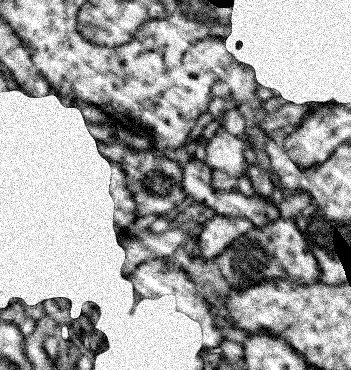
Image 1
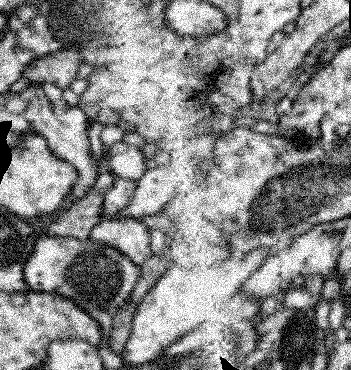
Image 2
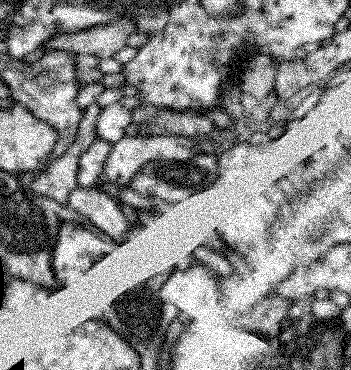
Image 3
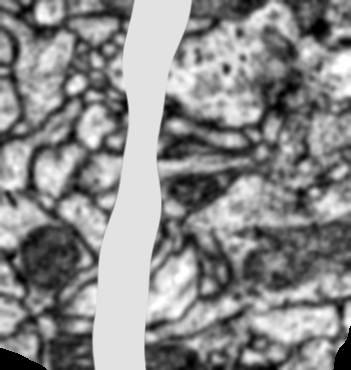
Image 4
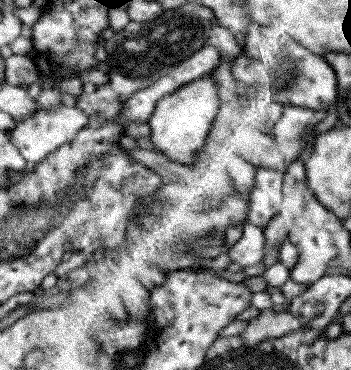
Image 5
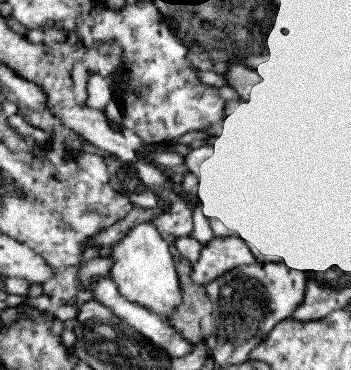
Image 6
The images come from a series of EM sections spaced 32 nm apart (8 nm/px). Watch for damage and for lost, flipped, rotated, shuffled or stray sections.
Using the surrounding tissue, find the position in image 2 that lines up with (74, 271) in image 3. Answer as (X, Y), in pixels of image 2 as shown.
(48, 276)

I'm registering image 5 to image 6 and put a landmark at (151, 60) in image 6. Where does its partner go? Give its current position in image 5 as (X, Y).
(174, 357)

